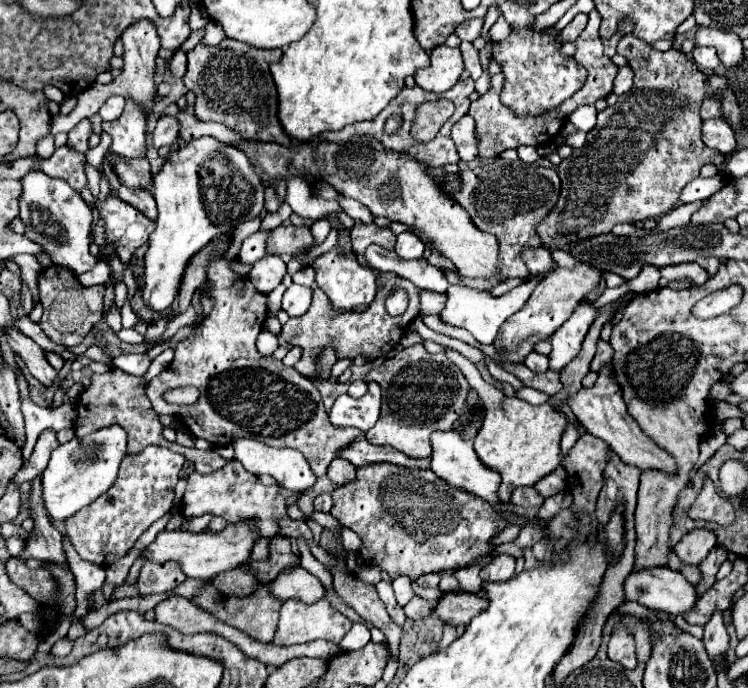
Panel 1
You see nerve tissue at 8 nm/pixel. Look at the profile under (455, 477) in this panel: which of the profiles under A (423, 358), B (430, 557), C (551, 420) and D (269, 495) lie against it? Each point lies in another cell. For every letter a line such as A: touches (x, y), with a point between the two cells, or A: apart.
A: touches (434, 434)
B: touches (460, 488)
C: touches (489, 467)
D: apart

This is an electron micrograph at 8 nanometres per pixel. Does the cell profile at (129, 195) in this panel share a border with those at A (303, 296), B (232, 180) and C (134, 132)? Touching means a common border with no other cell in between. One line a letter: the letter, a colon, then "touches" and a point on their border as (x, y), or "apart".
A: apart
B: touches (155, 203)
C: apart

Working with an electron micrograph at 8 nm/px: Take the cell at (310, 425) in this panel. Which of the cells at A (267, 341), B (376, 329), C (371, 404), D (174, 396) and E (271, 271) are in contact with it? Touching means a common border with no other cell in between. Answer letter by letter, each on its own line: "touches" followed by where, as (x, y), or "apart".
A: touches (257, 348)
B: touches (300, 373)
C: touches (343, 426)
D: touches (182, 387)
E: touches (255, 286)

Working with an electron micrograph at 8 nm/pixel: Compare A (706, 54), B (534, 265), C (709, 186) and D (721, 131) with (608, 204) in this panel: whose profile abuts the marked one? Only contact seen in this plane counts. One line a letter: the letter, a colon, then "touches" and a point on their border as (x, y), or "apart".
A: touches (700, 68)
B: touches (546, 248)
C: touches (684, 187)
D: touches (707, 144)

